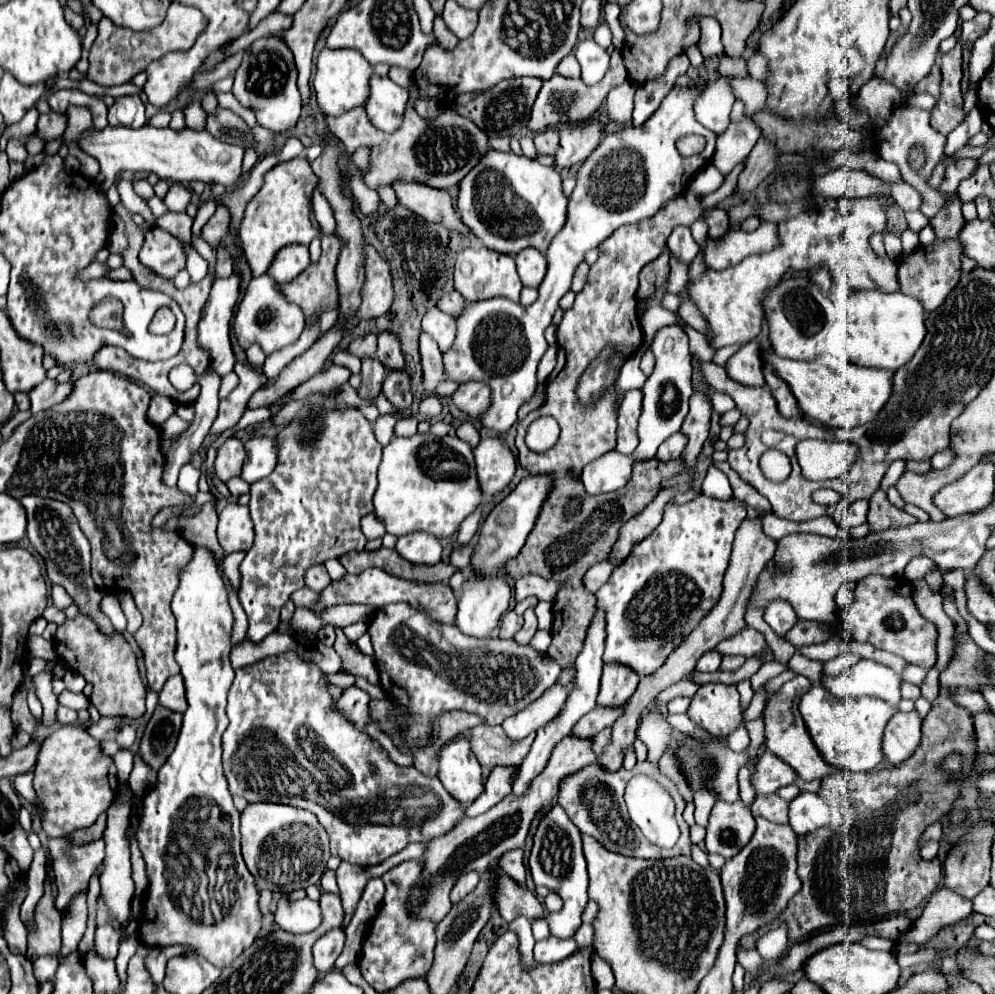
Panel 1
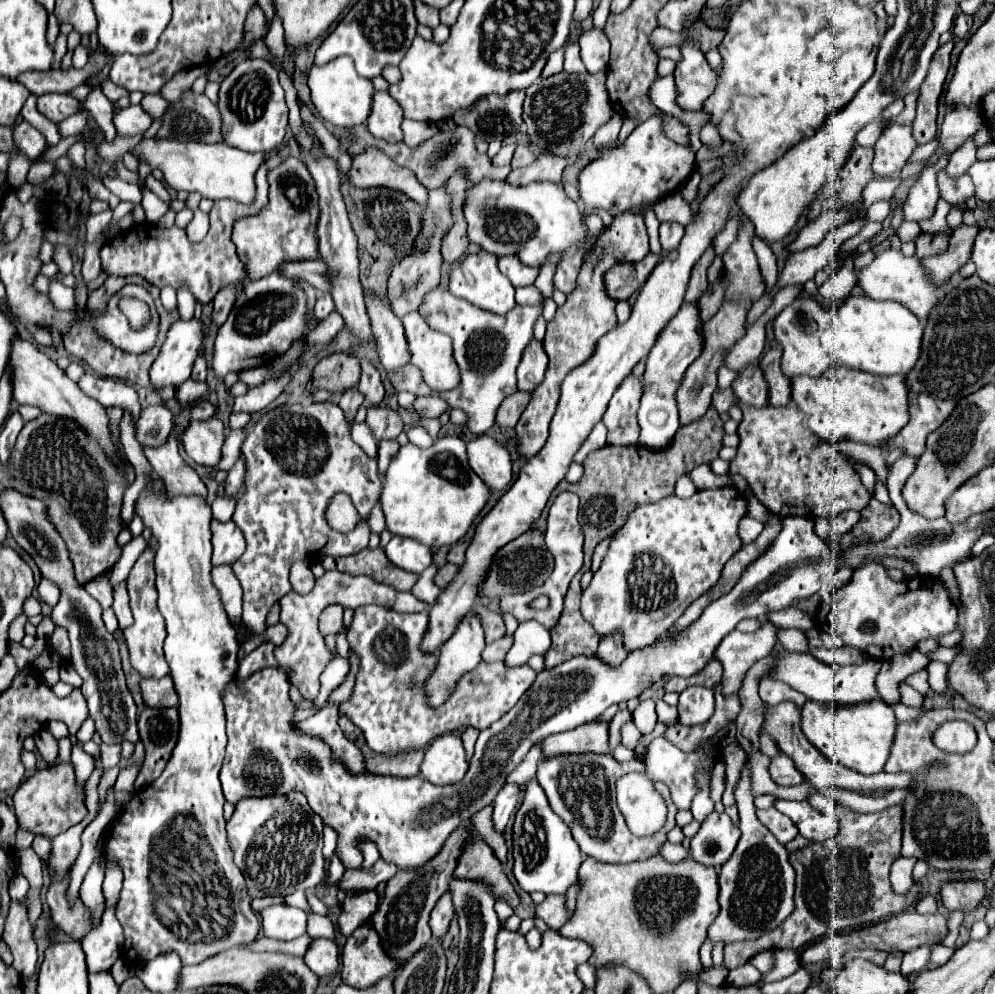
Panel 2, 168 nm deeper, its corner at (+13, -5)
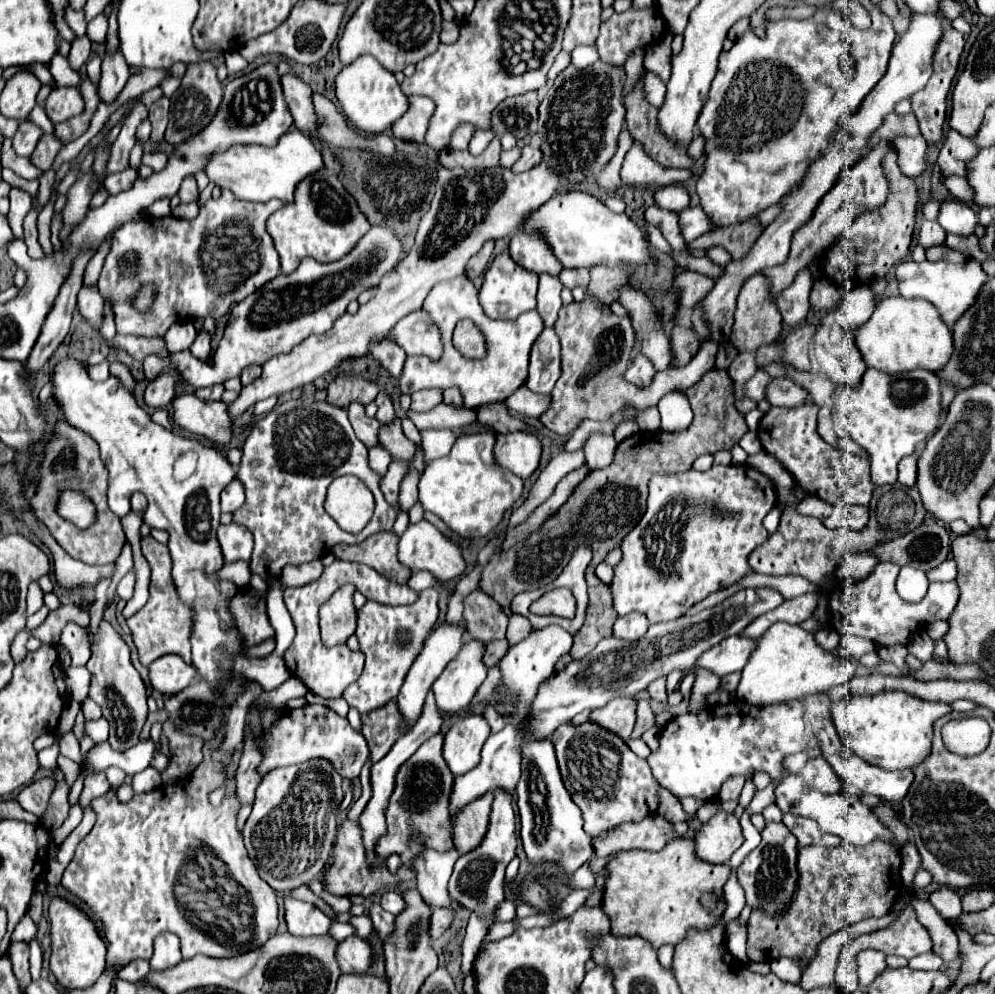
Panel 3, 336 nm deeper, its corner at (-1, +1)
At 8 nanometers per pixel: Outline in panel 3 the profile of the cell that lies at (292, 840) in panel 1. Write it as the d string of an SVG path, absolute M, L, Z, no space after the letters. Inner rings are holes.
M308 759L306 763L278 767L262 777L256 789L256 801L254 801L252 813L246 821L242 835L244 835L246 849L250 853L250 859L254 861L258 873L274 891L292 891L300 885L306 885L328 867L334 837L336 837L338 811L344 799L342 781L344 781L342 775L338 775L334 767L330 767L330 763L326 763L324 759Z

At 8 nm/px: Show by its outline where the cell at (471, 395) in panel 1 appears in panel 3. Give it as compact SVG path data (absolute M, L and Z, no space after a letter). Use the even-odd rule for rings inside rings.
M422 389L412 393L412 411L430 411L442 401L442 389Z

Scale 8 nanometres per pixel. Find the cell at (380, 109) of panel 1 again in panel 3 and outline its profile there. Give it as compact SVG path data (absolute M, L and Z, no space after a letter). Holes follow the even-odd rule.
M412 95L410 109L406 111L406 115L402 119L398 119L398 123L392 125L394 137L404 139L404 141L424 143L432 113L434 113L434 101L430 101L428 97Z

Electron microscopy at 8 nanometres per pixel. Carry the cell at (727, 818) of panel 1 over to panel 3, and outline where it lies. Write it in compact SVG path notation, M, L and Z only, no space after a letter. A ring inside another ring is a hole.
M720 811L694 837L696 855L708 863L728 863L732 853L744 843L742 827L732 813Z

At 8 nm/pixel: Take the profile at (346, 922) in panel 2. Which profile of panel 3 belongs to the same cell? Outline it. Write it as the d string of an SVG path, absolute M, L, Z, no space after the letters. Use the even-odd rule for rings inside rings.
M386 891L380 899L380 905L384 911L388 911L392 915L398 915L398 913L402 913L402 909L406 909L406 901L396 891Z

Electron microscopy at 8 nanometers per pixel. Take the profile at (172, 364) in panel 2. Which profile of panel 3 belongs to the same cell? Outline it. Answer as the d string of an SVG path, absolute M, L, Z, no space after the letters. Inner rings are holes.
M168 371L168 373L162 373L160 377L156 377L154 381L148 383L146 391L144 391L144 403L152 409L164 409L168 407L168 403L172 401L174 397L174 387L176 383L180 381L180 373L176 371Z

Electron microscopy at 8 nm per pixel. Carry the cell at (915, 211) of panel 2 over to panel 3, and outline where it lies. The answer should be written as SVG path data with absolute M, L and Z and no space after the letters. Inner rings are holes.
M944 201L940 207L938 223L942 225L946 233L968 237L974 233L978 219L976 219L976 213L968 205L960 201Z

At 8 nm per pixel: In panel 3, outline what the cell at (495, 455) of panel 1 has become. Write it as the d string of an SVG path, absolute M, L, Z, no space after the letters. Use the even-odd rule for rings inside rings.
M514 431L514 433L500 433L496 437L494 447L494 459L512 471L514 475L528 479L540 463L542 455L542 443L540 439L530 431Z

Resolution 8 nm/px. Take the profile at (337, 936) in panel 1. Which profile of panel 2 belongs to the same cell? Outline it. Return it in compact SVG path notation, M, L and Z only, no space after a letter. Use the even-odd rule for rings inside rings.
M312 939L306 955L306 965L316 973L318 977L332 975L338 969L338 945L334 939Z

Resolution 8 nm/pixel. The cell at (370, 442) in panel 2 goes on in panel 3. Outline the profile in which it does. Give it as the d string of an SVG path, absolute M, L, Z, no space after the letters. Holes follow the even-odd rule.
M382 447L370 449L370 457L368 457L368 459L370 459L370 469L372 469L372 471L378 471L378 475L384 475L384 473L388 471L390 461L392 461L390 453L382 451Z

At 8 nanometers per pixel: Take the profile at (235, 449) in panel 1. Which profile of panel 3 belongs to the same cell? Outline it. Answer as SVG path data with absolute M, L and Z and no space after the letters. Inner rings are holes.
M192 393L176 395L172 399L172 419L182 429L202 435L216 445L228 445L232 439L232 421L222 401L204 401Z

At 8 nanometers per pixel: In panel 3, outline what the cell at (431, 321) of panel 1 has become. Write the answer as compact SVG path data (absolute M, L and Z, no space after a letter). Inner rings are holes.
M422 309L406 315L390 331L390 339L398 343L408 355L428 355L432 359L438 359L442 355L440 331Z

